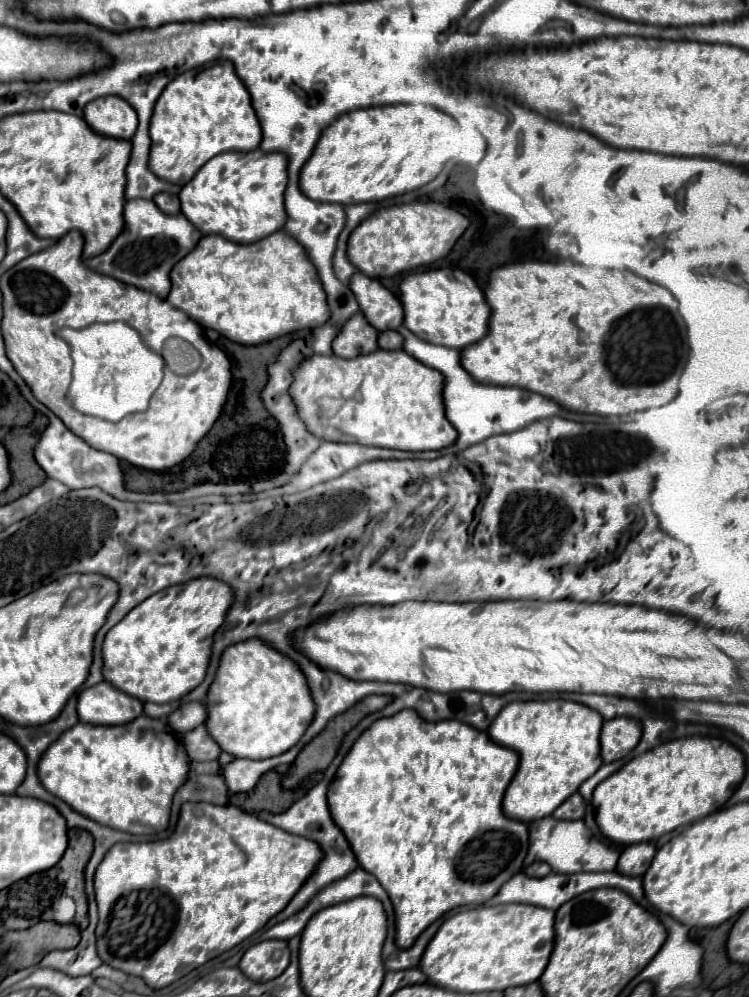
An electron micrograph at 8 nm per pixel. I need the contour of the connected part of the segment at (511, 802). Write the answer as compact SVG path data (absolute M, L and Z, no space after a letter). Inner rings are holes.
M557 698L507 704L487 730L497 744L515 750L521 758L517 774L505 792L503 812L523 822L551 816L603 764L599 754L601 724L601 714L571 700Z

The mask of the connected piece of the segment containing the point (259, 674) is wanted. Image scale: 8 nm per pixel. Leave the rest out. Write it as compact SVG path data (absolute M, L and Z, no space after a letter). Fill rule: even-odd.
M251 638L233 644L223 652L217 678L207 692L205 706L207 706L205 726L207 730L211 730L211 736L219 742L219 746L223 746L225 752L237 758L251 758L251 760L279 756L289 748L293 748L315 716L315 702L311 698L307 678L303 676L299 666L291 658L271 648L261 638Z

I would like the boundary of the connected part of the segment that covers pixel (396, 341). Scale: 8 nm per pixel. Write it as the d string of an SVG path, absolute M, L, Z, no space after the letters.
M387 330L379 334L379 346L383 350L401 350L403 348L403 336L395 330Z

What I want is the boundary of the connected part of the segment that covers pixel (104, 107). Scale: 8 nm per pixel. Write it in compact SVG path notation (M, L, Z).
M105 96L85 106L87 124L103 136L131 140L137 130L137 114L121 96Z

